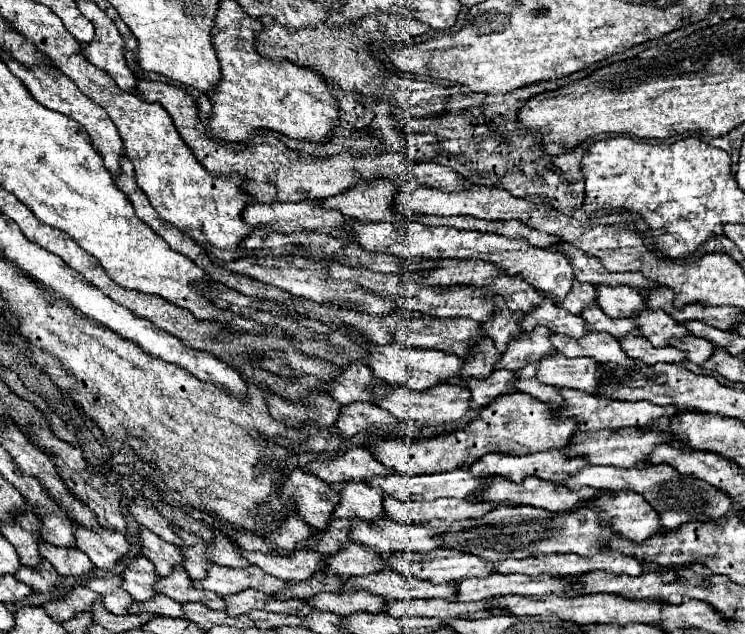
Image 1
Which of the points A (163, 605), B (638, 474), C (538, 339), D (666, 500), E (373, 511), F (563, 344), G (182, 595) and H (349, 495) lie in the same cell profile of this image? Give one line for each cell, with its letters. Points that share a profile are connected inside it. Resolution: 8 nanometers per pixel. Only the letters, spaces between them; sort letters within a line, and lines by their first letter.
A
B D
C
E H
F
G

